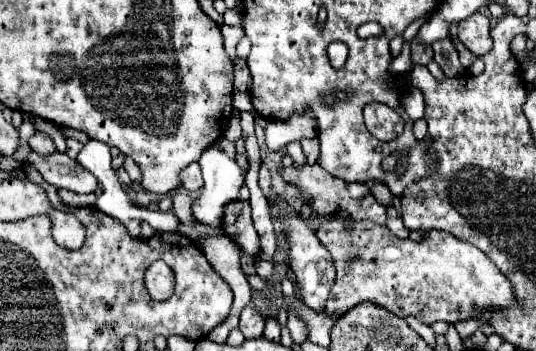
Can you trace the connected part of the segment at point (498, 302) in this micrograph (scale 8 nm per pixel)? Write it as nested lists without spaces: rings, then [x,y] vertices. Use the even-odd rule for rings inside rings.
[[[328,218],[322,220],[316,232],[318,240],[328,248],[332,254],[334,266],[336,266],[336,282],[330,290],[328,302],[326,302],[326,312],[332,318],[342,316],[348,308],[354,308],[360,302],[372,302],[388,308],[400,318],[414,316],[422,324],[432,324],[436,320],[446,320],[446,322],[458,322],[458,320],[468,320],[472,318],[472,312],[478,308],[508,308],[516,306],[516,294],[500,274],[498,266],[492,266],[492,260],[478,250],[476,246],[454,238],[448,232],[440,230],[430,230],[422,240],[410,240],[410,238],[396,238],[386,226],[374,224],[370,220],[360,220],[352,222],[346,226],[342,218]]]

